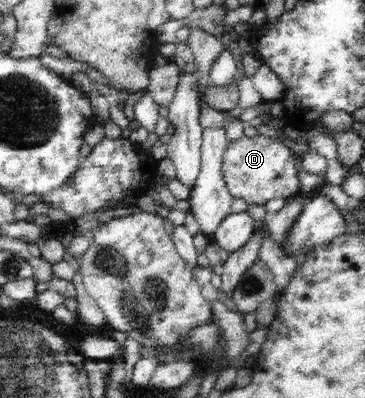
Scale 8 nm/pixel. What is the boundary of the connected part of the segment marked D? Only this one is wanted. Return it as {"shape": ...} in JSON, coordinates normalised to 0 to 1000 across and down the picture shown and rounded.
{"shape":[[[721,339],[699,347],[666,347],[655,357],[638,357],[622,367],[611,397],[611,445],[622,460],[627,485],[644,497],[666,497],[682,513],[718,513],[742,497],[805,497],[819,490],[825,460],[814,447],[814,402],[808,384],[778,359],[753,349],[737,349]]]}

